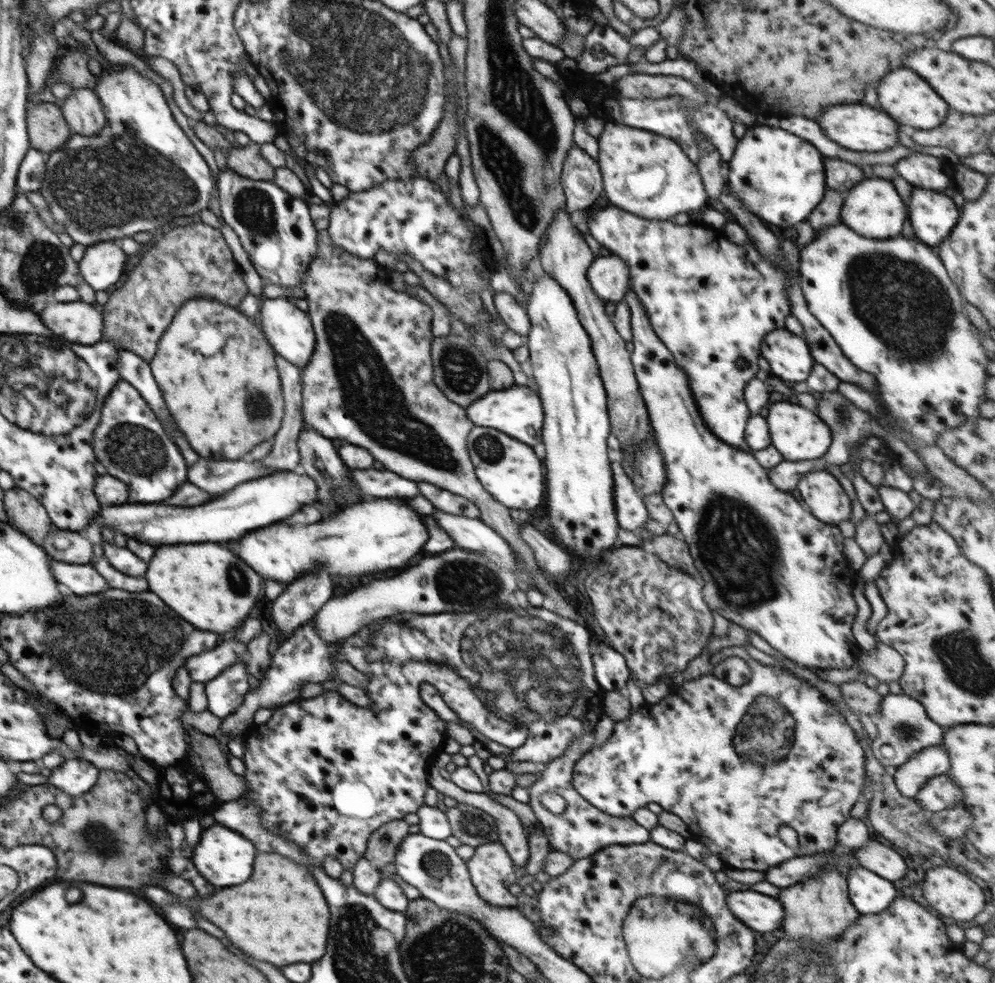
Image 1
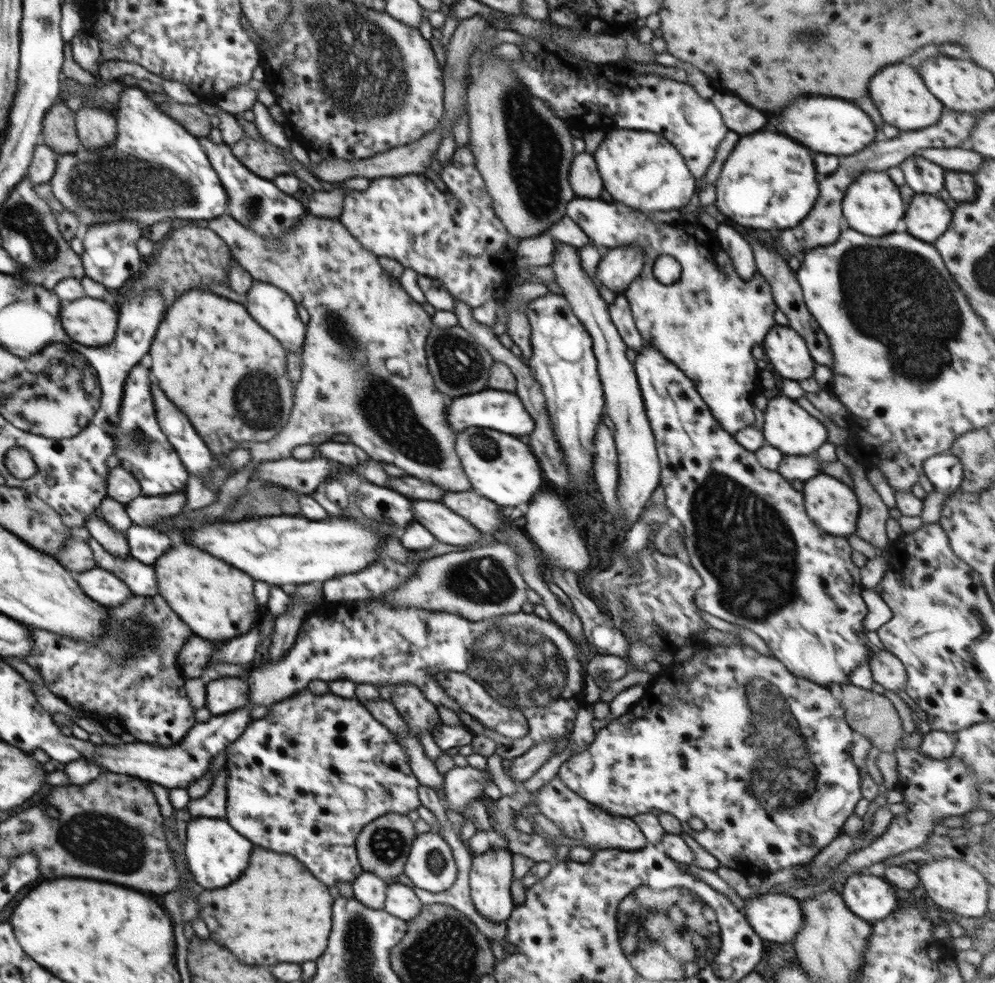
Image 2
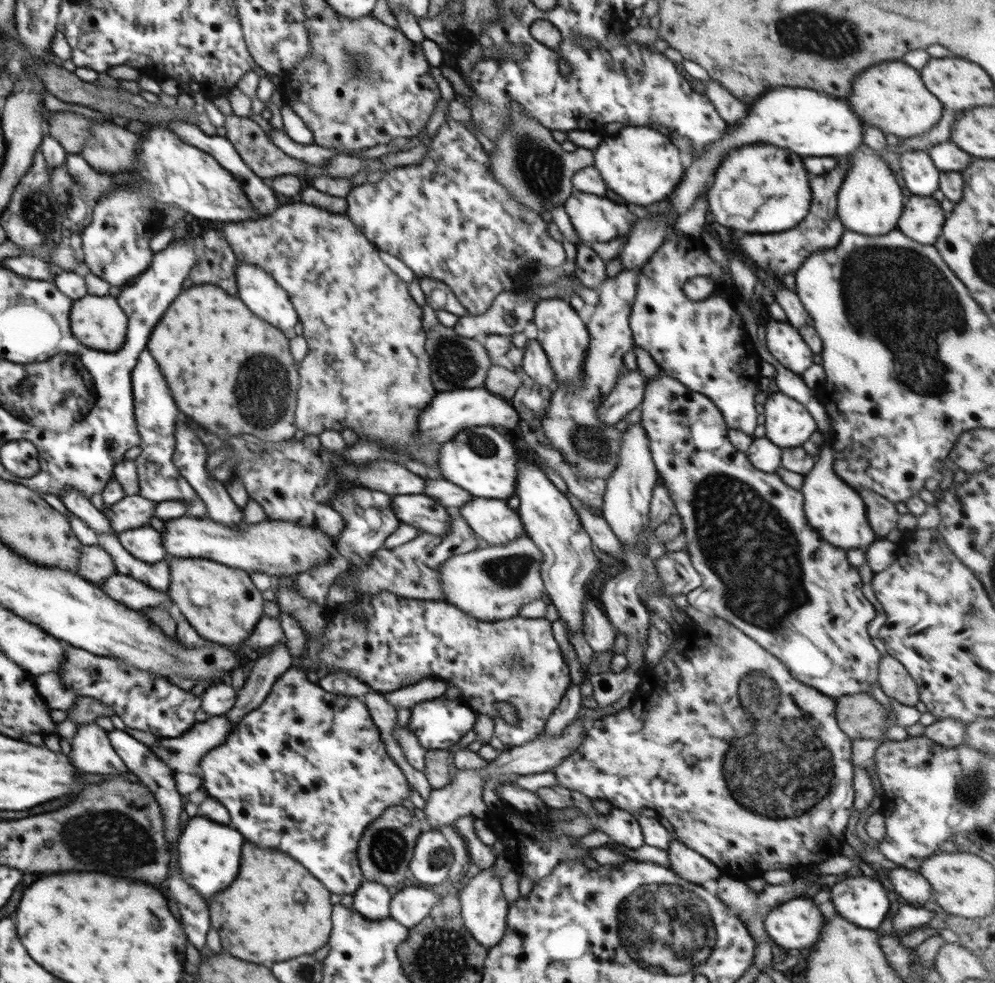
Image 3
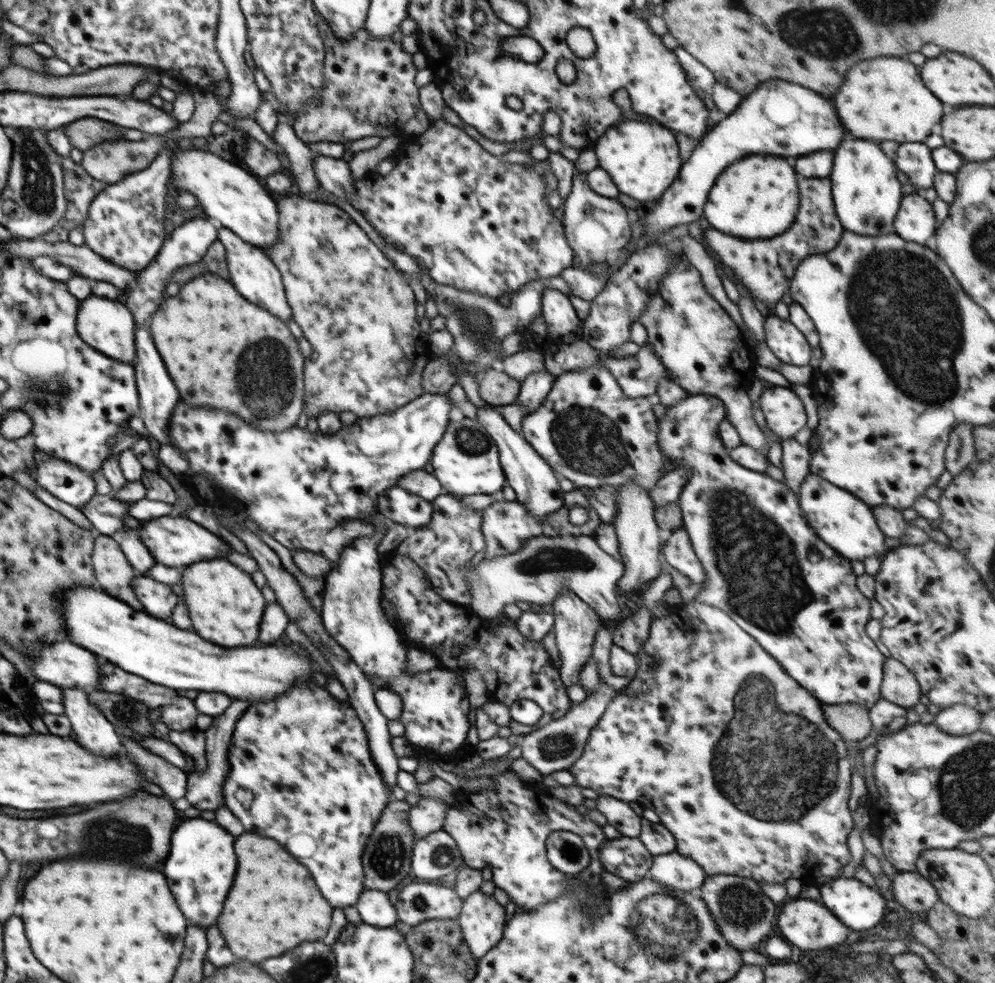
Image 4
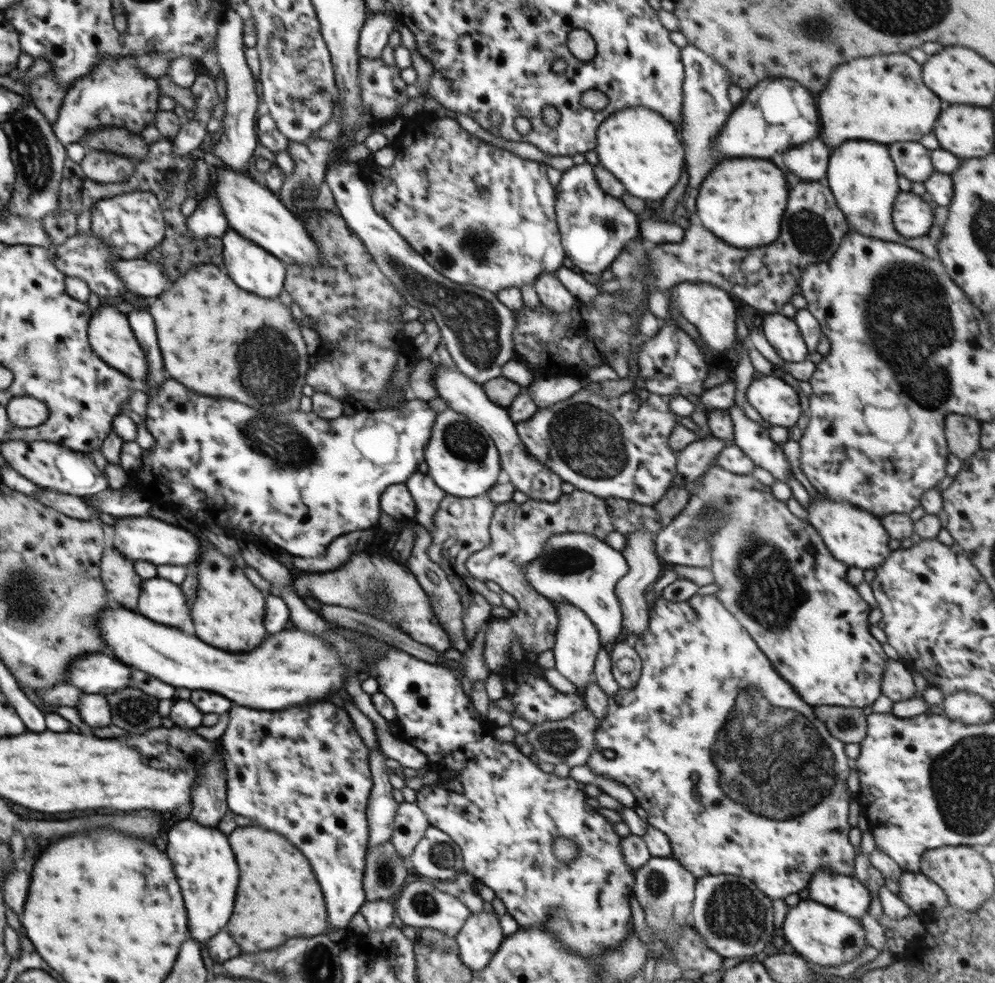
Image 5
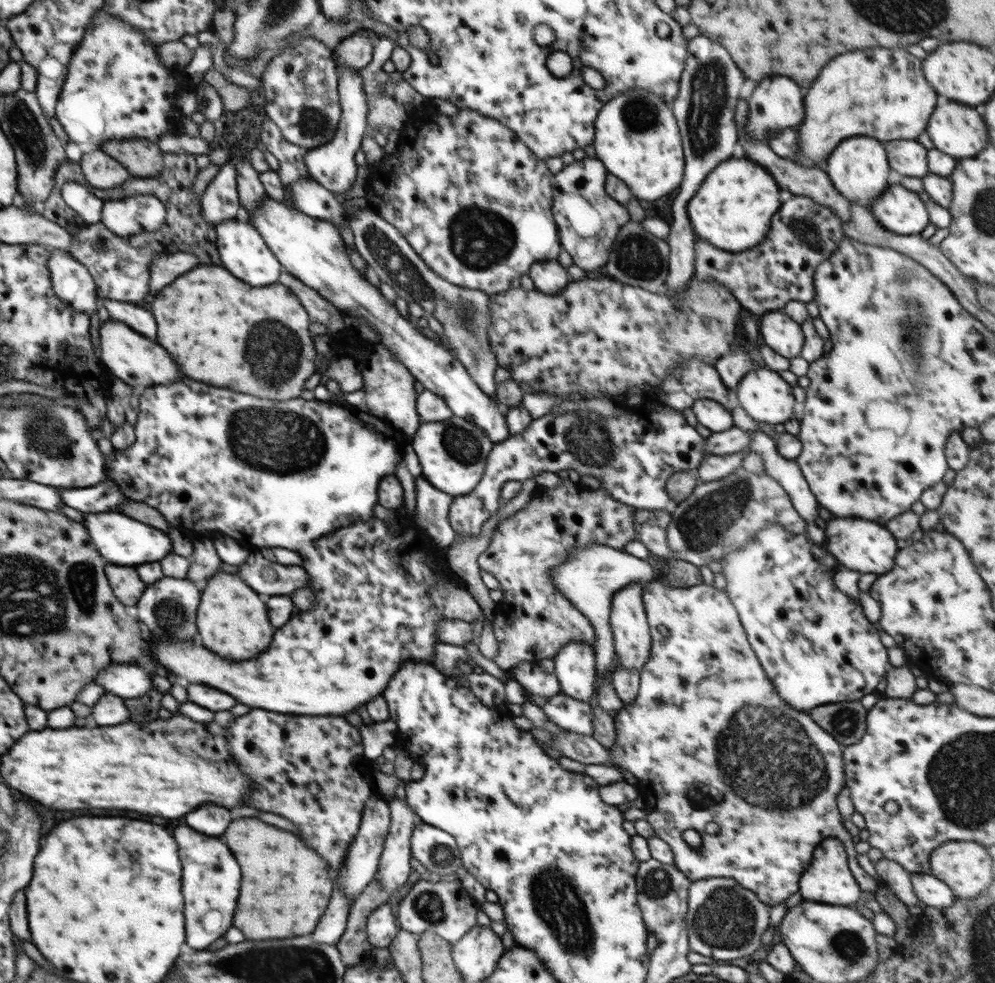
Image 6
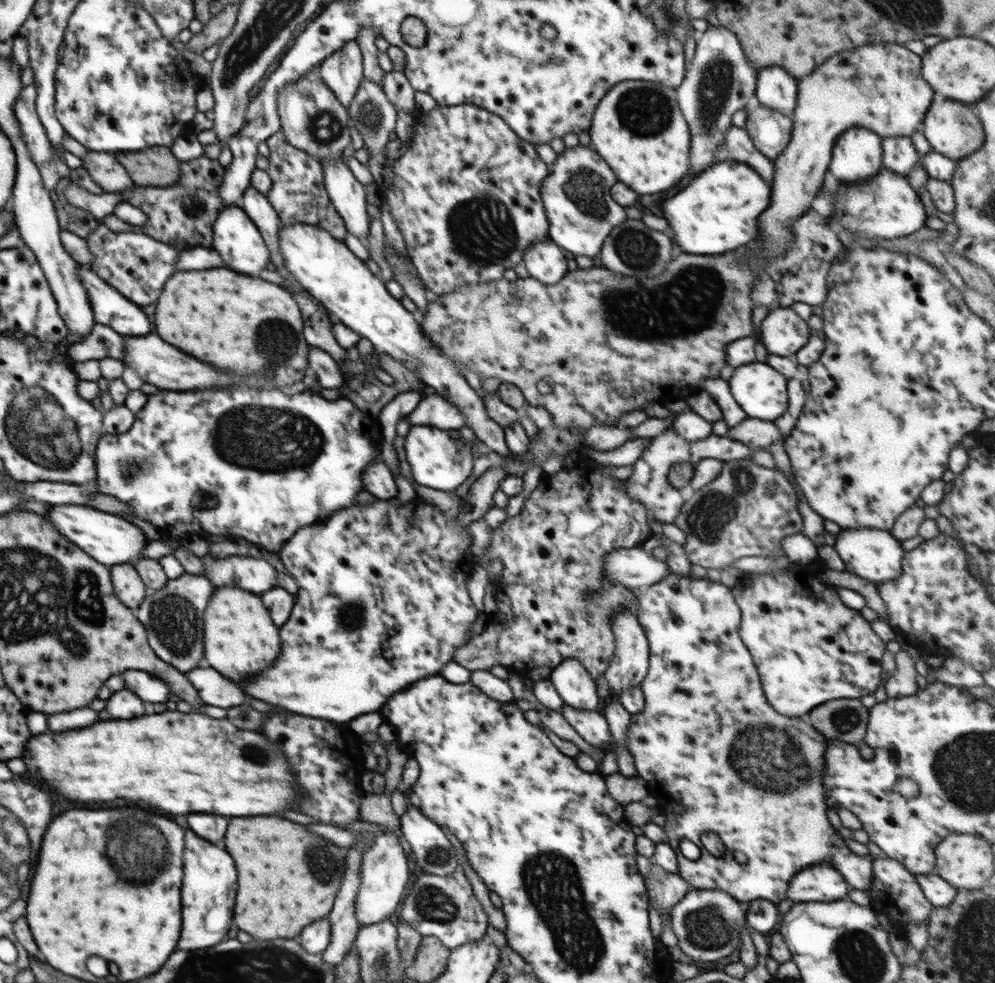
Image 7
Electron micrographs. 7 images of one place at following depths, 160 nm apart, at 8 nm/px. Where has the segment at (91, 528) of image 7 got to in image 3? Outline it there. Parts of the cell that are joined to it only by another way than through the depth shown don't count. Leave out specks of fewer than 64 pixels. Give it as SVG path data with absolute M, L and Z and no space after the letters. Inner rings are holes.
M210 517L173 518L166 520L166 532L162 532L164 548L170 558L208 558L232 568L246 572L263 572L274 576L294 576L310 570L314 566L328 562L337 552L337 541L323 533L317 525L302 527L290 521L272 519L257 523L242 521L237 527L230 528Z

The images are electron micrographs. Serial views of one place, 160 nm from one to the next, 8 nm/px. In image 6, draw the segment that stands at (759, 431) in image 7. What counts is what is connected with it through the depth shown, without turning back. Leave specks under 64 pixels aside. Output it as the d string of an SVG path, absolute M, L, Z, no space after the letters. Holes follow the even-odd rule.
M733 426L730 430L712 433L706 438L703 456L706 457L708 454L729 455L740 451L748 452L750 441L749 431Z

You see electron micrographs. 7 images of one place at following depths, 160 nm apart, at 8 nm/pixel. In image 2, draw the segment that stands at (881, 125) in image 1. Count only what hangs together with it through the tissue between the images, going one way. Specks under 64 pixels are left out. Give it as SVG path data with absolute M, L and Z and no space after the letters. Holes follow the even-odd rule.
M822 95L795 98L784 112L776 116L776 120L780 120L780 126L776 128L778 132L822 154L856 154L858 150L866 148L870 142L876 140L876 126L872 118L866 112L862 112L856 104L838 98L824 98Z

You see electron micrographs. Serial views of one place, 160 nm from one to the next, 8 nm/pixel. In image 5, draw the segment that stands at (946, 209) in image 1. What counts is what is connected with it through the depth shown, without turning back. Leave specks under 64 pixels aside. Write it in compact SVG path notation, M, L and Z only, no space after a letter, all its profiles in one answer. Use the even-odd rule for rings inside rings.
M900 191L896 197L892 222L904 238L918 238L928 234L934 225L933 204L928 204L915 193Z

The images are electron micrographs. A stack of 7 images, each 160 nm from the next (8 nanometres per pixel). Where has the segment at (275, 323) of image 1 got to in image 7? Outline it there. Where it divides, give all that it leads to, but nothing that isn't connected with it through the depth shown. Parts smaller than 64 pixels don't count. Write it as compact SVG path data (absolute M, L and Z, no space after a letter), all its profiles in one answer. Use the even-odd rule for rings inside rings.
M229 205L222 208L218 219L213 225L213 250L220 254L226 266L238 274L258 277L262 270L266 270L270 264L270 254L266 250L264 239L260 235L258 228L246 213L236 205Z

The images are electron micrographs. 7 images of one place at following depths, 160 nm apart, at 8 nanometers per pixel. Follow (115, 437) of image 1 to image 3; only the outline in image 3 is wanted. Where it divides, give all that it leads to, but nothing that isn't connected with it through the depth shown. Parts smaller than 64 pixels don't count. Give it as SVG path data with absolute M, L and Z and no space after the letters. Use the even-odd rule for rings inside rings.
M147 349L140 353L131 377L136 428L140 435L139 446L141 452L137 459L133 460L139 480L139 495L145 497L146 500L154 500L154 502L160 504L164 500L183 502L187 504L186 516L206 517L207 508L204 501L198 497L194 488L188 484L178 468L174 466L175 422L179 416L182 416L182 413L174 402L168 383L162 378L158 363Z

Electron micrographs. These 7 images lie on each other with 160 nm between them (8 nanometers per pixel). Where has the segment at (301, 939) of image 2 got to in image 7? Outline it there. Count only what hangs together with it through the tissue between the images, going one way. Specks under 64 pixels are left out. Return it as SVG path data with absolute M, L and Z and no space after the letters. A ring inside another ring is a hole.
M276 816L232 818L224 846L238 868L236 926L254 938L292 938L318 918L331 913L345 873L346 848L306 832L304 826Z

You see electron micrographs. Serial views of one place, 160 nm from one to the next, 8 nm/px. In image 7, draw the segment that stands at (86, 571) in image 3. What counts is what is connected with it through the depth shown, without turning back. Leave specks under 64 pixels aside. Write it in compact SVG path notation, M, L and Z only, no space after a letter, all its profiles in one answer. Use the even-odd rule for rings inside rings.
M114 564L109 566L109 569L115 595L128 608L135 609L144 600L149 590L134 568L134 564Z

